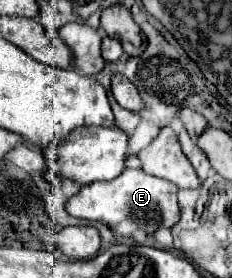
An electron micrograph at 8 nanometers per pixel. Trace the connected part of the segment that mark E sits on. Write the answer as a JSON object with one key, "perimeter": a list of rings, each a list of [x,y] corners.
{"perimeter":[[[123,170],[121,176],[111,182],[93,182],[83,186],[67,200],[65,210],[75,218],[103,222],[121,238],[129,238],[135,230],[141,228],[155,232],[157,228],[171,228],[179,222],[177,186],[141,170]]]}

